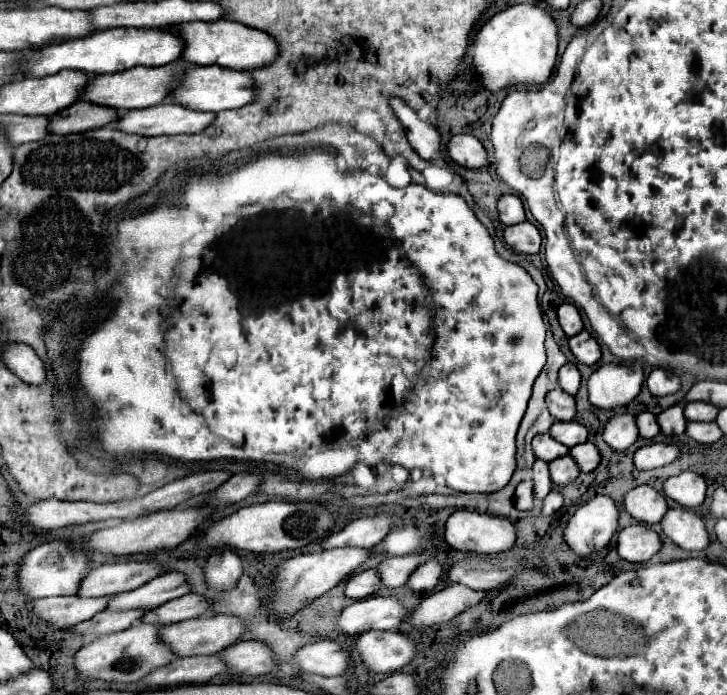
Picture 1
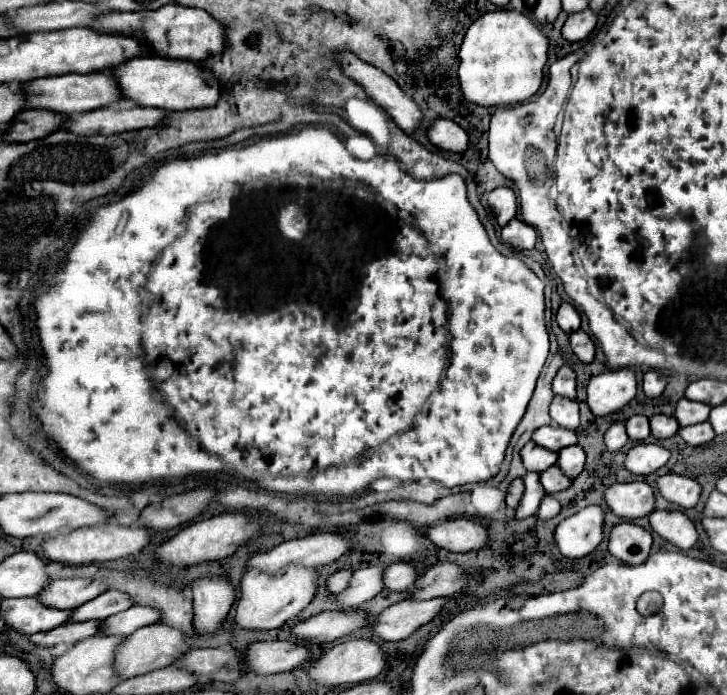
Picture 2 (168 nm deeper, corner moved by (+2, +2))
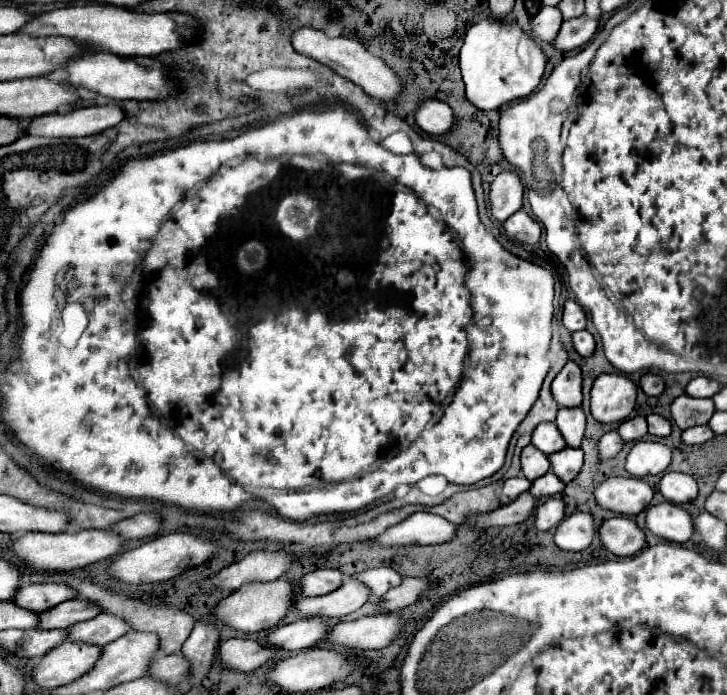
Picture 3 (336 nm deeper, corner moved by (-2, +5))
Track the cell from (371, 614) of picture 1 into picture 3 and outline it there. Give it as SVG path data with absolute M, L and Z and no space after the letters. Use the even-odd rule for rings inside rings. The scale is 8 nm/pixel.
M308 618L308 620L296 620L292 624L278 626L270 634L266 634L266 644L272 648L282 650L304 650L316 646L324 636L328 634L330 626L324 620Z

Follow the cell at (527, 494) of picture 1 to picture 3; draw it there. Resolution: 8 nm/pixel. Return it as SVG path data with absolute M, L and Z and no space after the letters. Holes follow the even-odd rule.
M510 478L510 480L506 480L502 490L500 490L500 504L510 504L512 500L516 500L528 488L530 488L530 480L526 480L526 478Z

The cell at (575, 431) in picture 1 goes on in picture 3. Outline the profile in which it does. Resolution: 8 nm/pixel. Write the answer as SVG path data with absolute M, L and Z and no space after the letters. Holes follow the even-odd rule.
M544 422L544 424L538 424L532 432L532 444L544 452L546 456L548 454L554 454L562 448L566 448L566 444L562 442L562 434L558 432L556 424L554 422Z

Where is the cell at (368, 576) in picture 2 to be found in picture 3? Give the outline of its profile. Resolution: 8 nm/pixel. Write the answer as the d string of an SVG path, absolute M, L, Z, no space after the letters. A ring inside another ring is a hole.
M346 578L344 584L324 596L316 598L296 598L292 602L292 608L298 612L300 618L342 618L346 614L352 614L368 600L366 588L358 584L354 578Z

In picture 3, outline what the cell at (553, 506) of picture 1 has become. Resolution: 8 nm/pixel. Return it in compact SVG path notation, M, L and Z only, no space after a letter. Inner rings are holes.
M548 498L536 506L534 528L538 532L546 532L554 528L562 518L564 518L564 502L558 498Z

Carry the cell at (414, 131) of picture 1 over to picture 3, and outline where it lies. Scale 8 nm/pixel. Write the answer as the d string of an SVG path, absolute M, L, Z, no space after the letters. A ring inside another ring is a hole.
M302 26L302 28L294 30L294 34L292 34L292 46L294 46L296 52L318 60L320 64L332 68L336 74L340 74L340 76L348 78L350 82L362 86L364 92L370 94L372 98L390 100L390 98L394 98L398 94L398 88L402 88L400 82L398 82L398 78L394 76L394 72L390 72L390 68L380 58L368 54L368 50L364 48L364 44L358 42L358 40L354 40L354 38L346 38L346 36L334 36L334 38L330 38L322 30Z

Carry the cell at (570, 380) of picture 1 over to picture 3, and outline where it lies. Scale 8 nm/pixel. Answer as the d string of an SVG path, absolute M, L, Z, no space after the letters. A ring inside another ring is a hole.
M568 360L568 364L554 378L552 398L560 408L576 408L582 404L582 372L576 362Z

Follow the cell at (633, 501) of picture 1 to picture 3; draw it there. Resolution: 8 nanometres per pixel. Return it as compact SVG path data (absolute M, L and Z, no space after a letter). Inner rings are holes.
M608 478L594 490L598 506L624 516L636 516L646 510L652 494L652 488L640 478Z

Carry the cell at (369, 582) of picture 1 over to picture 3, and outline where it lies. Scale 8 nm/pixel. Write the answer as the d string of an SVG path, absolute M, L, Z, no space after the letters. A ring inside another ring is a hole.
M314 570L300 578L302 596L322 596L334 592L342 584L342 574L338 570Z

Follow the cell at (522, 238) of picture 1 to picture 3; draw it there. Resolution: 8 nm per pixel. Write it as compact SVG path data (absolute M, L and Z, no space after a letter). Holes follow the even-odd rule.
M518 210L514 212L506 222L504 222L504 230L506 234L516 240L516 242L522 242L522 244L536 244L540 240L540 234L542 234L542 228L540 224L530 218L524 210Z

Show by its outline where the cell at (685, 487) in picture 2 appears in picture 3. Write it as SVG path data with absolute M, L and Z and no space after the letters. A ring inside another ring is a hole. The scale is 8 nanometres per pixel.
M666 472L660 480L660 492L668 502L674 504L686 504L696 498L698 484L692 476L682 472Z

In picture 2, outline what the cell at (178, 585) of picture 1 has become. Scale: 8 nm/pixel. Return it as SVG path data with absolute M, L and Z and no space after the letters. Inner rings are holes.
M110 589L90 603L84 603L82 607L74 609L74 621L86 621L86 619L106 619L110 615L116 615L120 611L126 611L134 605L132 597L124 591Z

